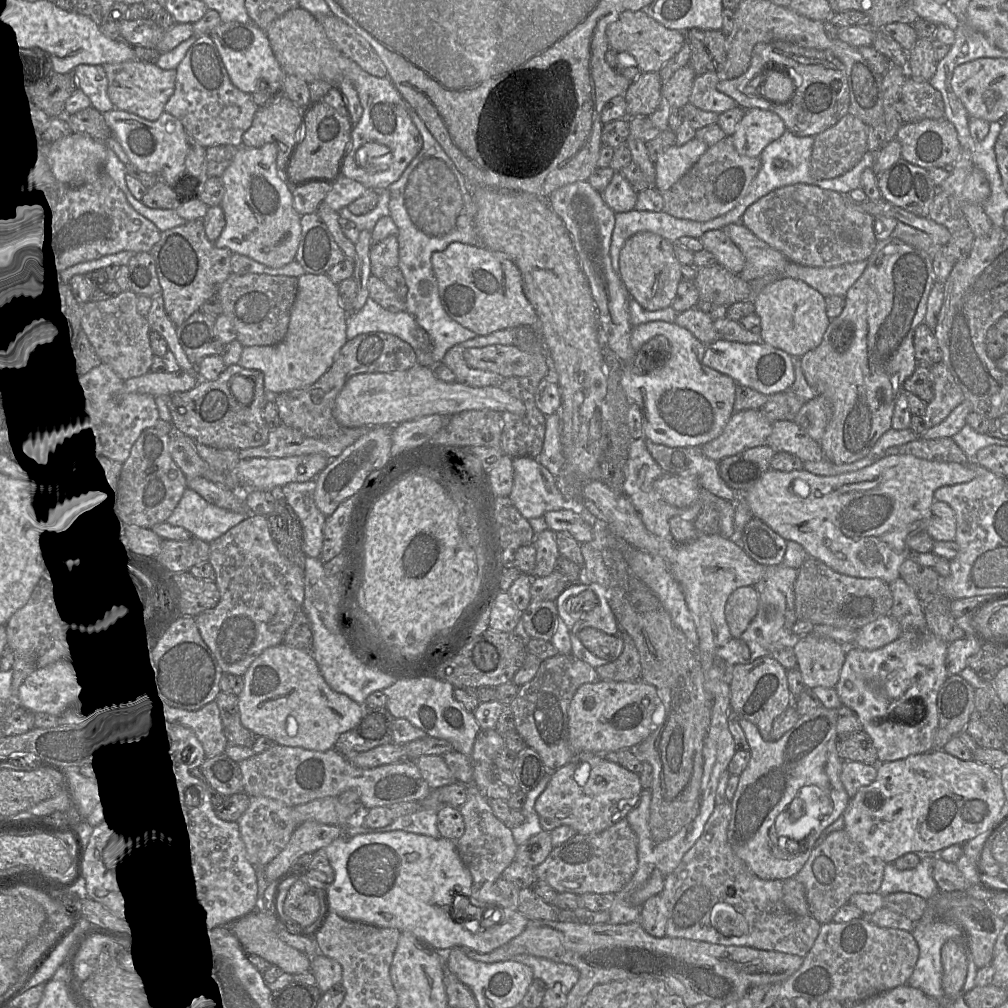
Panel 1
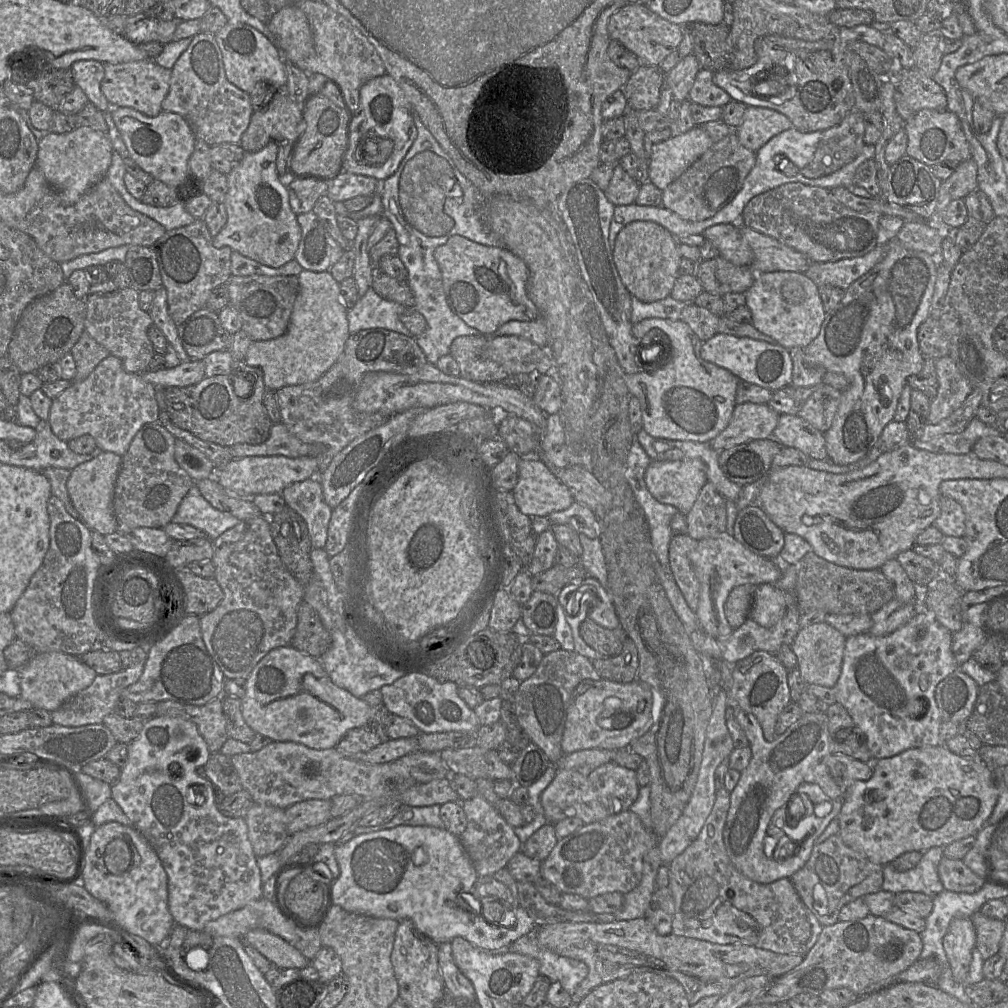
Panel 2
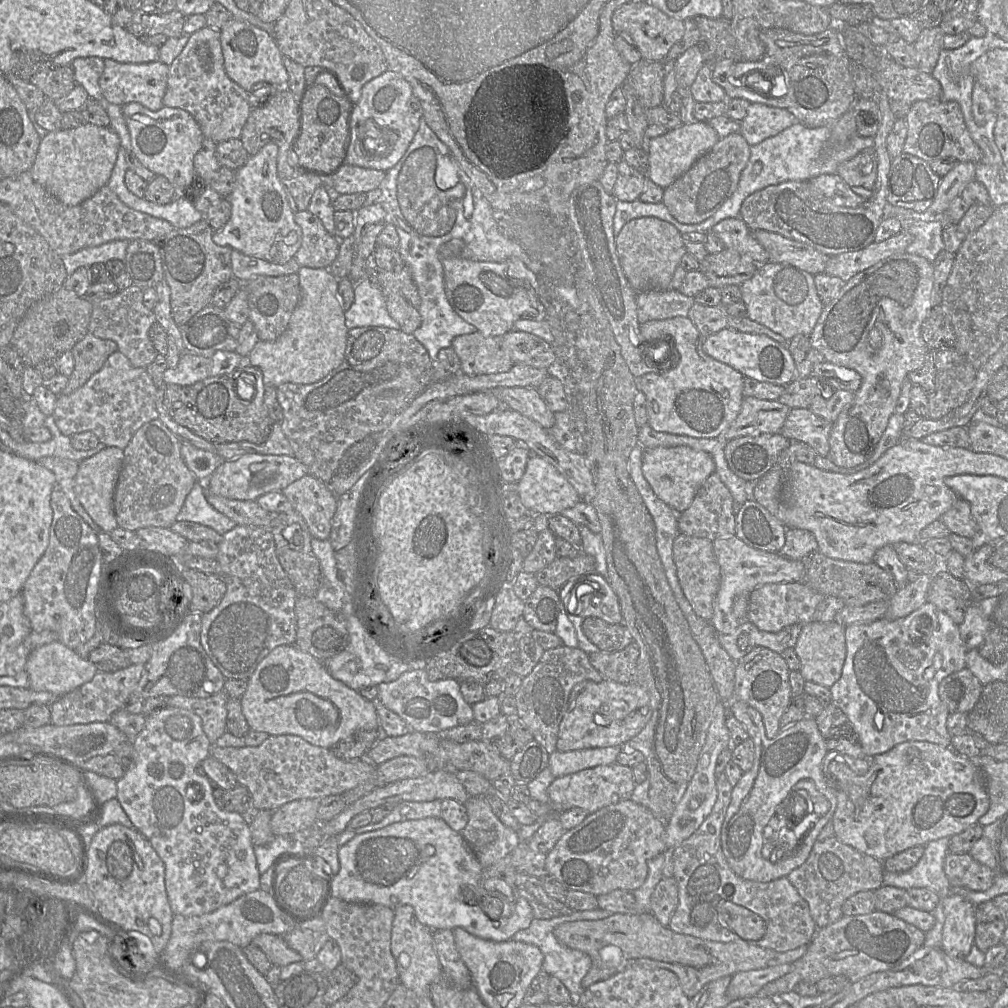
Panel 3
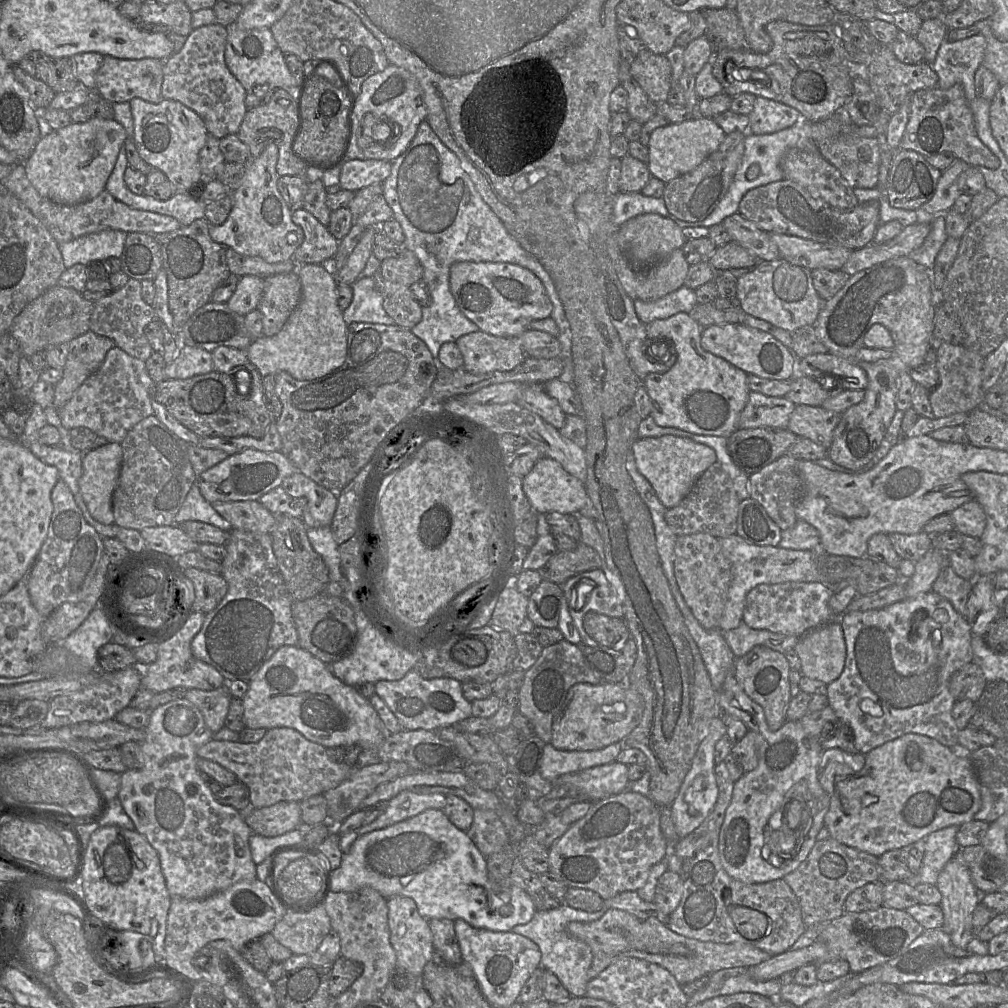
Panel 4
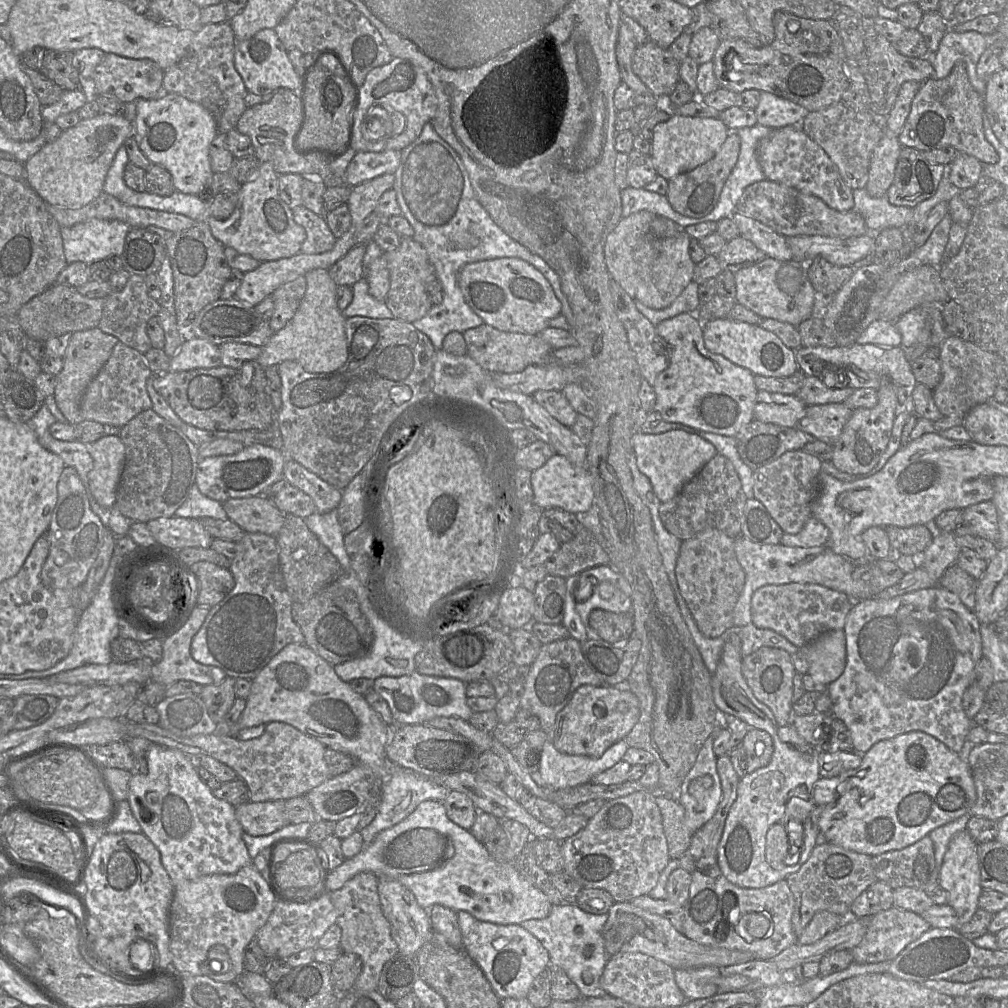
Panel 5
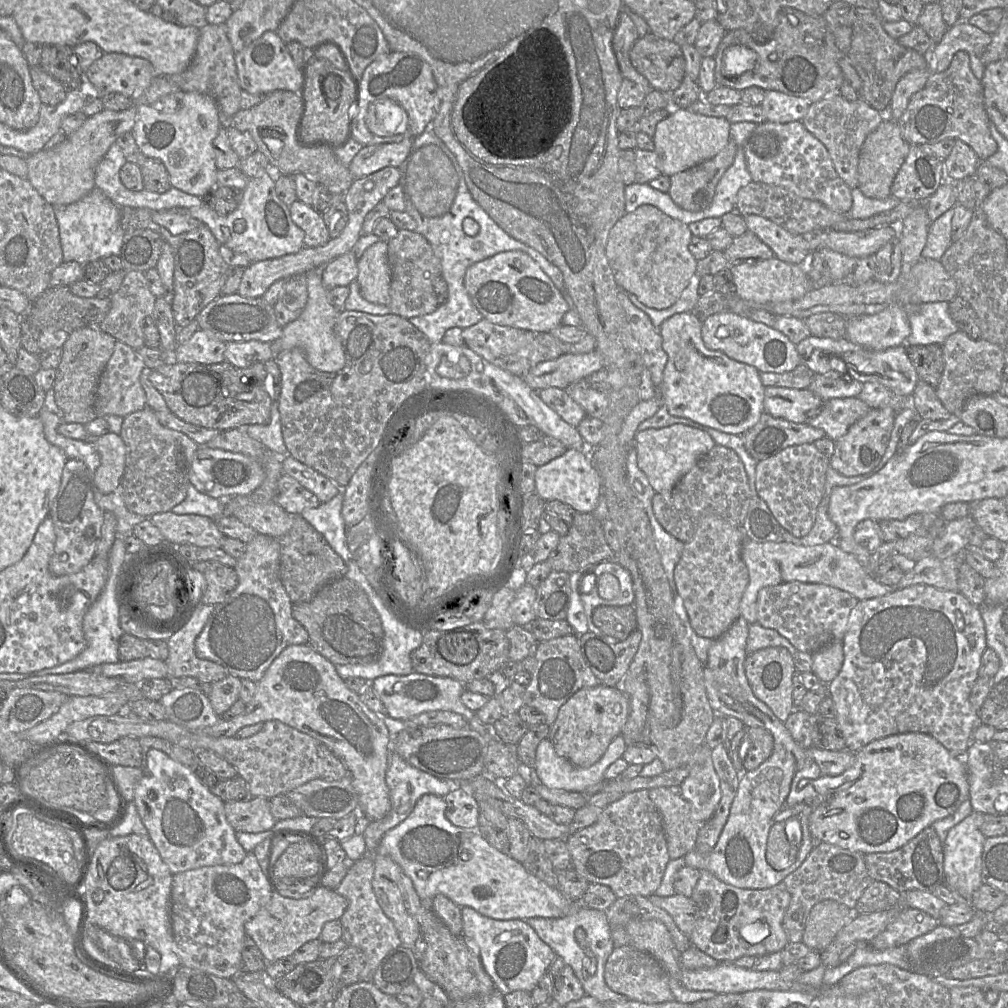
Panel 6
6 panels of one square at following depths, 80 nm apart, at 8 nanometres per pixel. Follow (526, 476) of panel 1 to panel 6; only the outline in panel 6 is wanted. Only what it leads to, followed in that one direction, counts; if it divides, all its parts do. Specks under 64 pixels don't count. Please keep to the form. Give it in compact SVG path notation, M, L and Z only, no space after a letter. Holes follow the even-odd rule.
M567 449L561 456L537 467L535 493L544 501L558 500L568 504L578 513L591 513L601 495L601 479L585 450Z

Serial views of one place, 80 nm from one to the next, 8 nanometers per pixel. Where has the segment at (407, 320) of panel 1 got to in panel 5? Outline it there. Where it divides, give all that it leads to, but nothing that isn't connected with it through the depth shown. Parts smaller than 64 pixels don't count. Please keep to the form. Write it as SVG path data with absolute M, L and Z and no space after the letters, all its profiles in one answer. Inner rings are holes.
M361 278L352 286L353 298L351 303L342 311L345 318L362 316L374 319L394 318L384 301L378 301L369 292L368 282Z

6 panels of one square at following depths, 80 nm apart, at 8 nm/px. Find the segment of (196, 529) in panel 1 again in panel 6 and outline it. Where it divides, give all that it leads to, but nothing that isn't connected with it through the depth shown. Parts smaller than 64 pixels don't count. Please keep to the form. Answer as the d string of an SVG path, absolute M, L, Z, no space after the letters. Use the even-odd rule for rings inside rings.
M189 483L185 500L176 505L171 511L178 515L194 514L218 519L225 515L225 501L200 493Z

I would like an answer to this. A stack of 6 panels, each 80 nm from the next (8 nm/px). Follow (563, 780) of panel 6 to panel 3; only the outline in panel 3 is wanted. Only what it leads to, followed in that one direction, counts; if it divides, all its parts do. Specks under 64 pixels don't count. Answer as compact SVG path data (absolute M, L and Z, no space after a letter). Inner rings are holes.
M622 746L587 748L566 752L558 750L549 754L548 767L555 778L565 776L583 769L616 762Z

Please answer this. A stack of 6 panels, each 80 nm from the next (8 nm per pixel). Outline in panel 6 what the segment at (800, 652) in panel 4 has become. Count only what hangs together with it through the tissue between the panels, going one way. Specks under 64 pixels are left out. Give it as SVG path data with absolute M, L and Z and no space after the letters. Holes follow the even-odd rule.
M831 642L812 654L812 673L829 684L840 672L843 660L843 643Z

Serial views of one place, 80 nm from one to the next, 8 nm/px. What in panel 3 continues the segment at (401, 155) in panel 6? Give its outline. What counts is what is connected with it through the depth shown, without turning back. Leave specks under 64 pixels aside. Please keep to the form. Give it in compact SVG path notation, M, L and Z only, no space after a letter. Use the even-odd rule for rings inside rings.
M343 163L333 177L333 188L337 194L353 194L379 189L386 172Z

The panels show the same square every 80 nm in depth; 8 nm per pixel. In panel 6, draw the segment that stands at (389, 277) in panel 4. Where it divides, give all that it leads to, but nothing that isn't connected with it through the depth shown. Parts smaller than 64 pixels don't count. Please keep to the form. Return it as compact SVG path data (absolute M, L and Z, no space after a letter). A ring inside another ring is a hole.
M399 230L397 235L388 241L387 256L391 269L391 313L410 319L434 312L439 304L433 282L441 276L441 263L427 239L416 231Z

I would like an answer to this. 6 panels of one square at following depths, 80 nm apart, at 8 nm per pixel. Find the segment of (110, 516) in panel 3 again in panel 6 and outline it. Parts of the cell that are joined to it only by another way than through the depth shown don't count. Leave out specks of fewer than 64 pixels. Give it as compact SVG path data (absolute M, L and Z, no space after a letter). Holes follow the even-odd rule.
M108 432L93 443L100 455L100 465L93 475L93 485L102 493L113 492L121 483L126 462L125 444L120 435Z

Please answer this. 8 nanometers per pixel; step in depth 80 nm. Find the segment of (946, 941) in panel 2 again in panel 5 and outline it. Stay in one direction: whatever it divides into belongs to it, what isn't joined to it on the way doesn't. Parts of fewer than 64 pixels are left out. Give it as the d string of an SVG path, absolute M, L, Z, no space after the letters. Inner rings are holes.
M962 830L956 833L949 842L939 872L939 885L947 892L947 904L957 914L956 930L968 923L978 909L978 900L982 892L980 885L980 867L977 855L977 844L968 831Z

